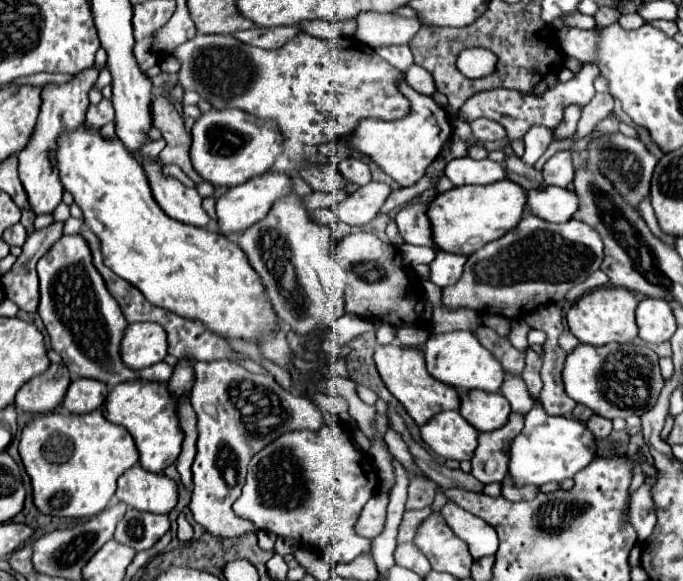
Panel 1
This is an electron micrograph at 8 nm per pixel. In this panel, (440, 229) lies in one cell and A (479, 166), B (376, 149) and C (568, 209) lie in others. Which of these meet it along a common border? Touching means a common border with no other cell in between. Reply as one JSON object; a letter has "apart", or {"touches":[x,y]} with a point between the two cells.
{"A":{"touches":[480,184]},"B":"apart","C":{"touches":[526,200]}}

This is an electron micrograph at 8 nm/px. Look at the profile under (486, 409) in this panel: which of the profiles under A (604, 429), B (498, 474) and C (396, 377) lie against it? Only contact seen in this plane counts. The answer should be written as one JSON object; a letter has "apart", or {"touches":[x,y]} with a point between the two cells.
{"A":"apart","B":{"touches":[499,428]},"C":{"touches":[459,399]}}

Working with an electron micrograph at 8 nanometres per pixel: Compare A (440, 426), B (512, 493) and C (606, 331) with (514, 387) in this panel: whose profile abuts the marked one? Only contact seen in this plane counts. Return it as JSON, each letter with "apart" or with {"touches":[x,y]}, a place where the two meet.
{"A":"apart","B":"apart","C":"apart"}

